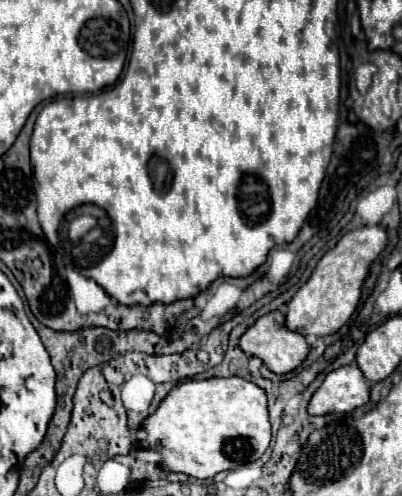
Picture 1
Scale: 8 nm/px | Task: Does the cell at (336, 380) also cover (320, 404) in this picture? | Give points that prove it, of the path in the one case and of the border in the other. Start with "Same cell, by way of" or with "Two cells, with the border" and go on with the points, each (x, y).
Same cell, by way of (328, 399)

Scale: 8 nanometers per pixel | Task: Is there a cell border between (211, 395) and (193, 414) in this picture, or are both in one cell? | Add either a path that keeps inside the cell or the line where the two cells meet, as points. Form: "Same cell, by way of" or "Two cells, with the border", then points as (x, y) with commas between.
Same cell, by way of (208, 406)

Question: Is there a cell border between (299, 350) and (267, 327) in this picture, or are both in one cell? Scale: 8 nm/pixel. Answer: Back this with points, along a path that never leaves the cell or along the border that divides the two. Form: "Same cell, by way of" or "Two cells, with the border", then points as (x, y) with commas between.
Same cell, by way of (284, 334)

